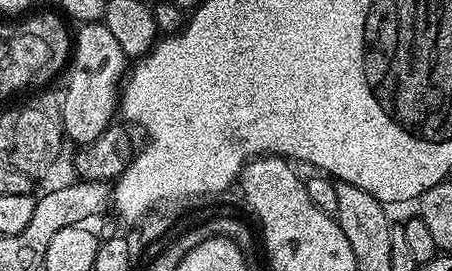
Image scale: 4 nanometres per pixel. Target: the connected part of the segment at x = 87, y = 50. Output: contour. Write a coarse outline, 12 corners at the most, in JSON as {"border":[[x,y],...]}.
{"border":[[102,22],[78,25],[62,131],[81,147],[112,125],[128,58]]}

